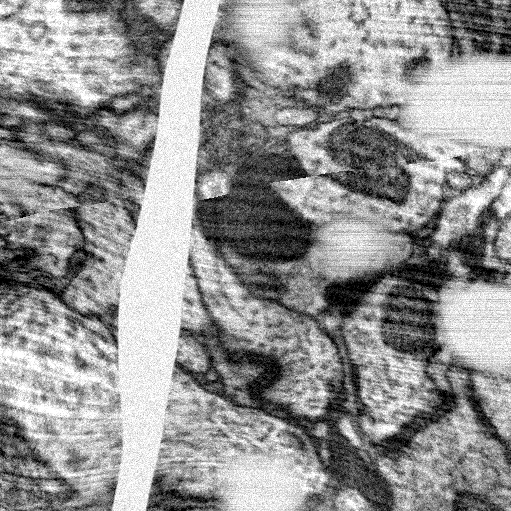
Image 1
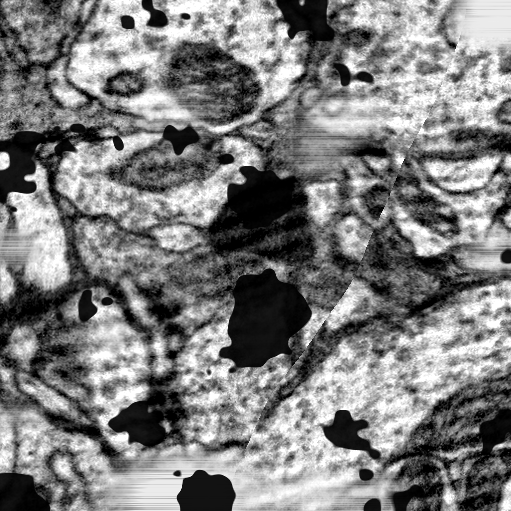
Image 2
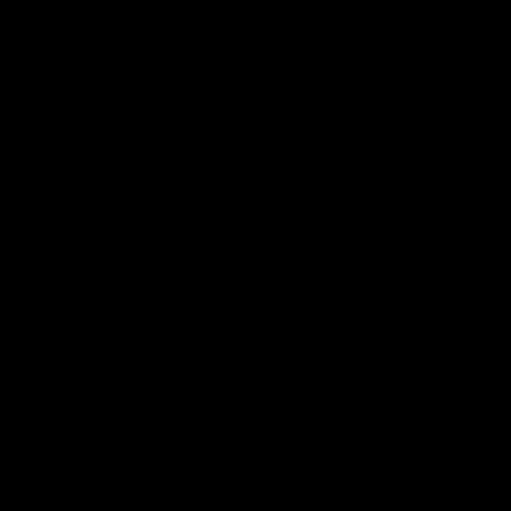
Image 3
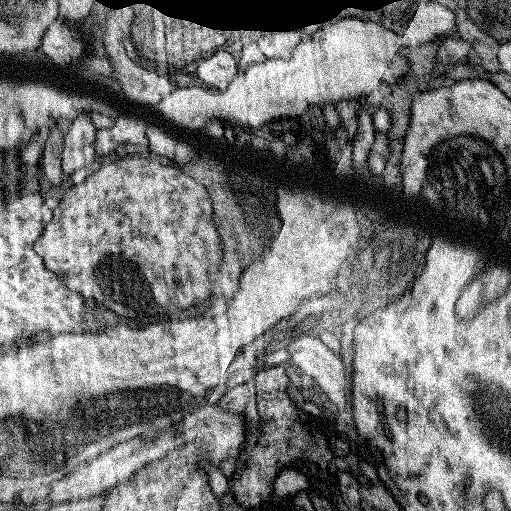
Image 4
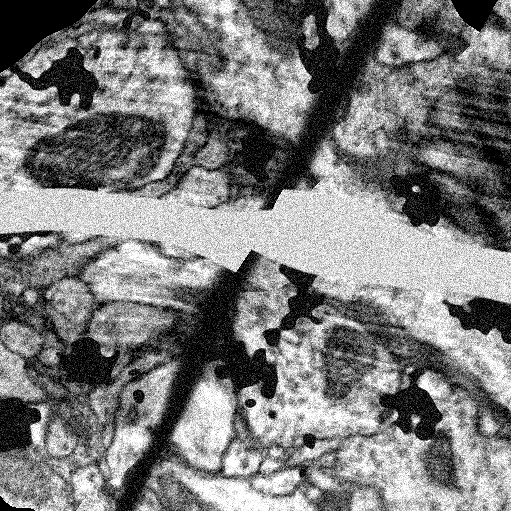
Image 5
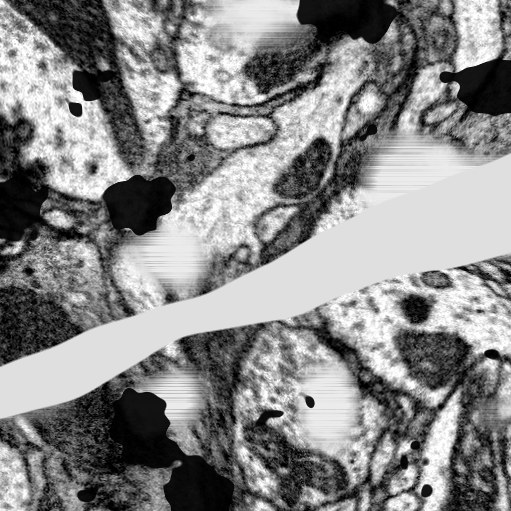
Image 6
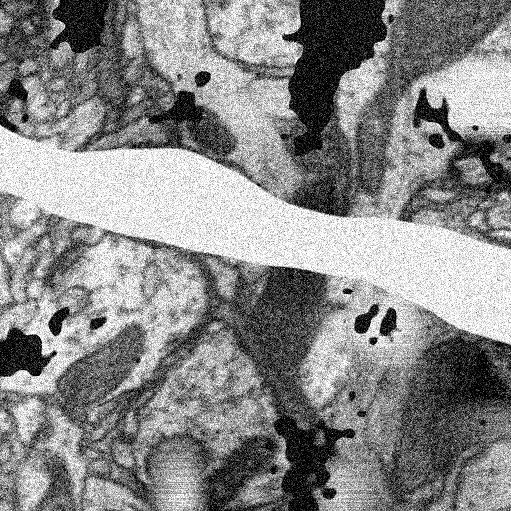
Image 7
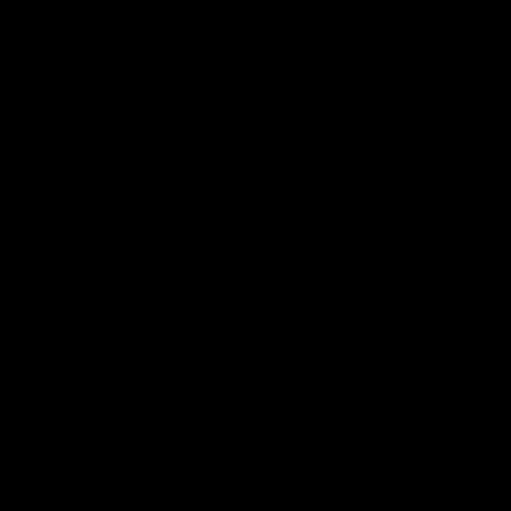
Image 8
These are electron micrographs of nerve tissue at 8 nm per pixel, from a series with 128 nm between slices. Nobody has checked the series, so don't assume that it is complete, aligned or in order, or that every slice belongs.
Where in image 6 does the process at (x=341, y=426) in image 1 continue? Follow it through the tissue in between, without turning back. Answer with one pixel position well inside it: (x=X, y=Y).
(x=405, y=479)

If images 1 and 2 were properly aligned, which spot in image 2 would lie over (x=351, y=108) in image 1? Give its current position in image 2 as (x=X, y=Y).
(x=197, y=117)

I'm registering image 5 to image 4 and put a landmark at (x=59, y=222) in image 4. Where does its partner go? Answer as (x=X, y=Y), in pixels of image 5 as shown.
(x=336, y=426)

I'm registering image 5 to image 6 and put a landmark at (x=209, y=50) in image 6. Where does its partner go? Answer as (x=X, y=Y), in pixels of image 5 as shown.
(x=163, y=86)

